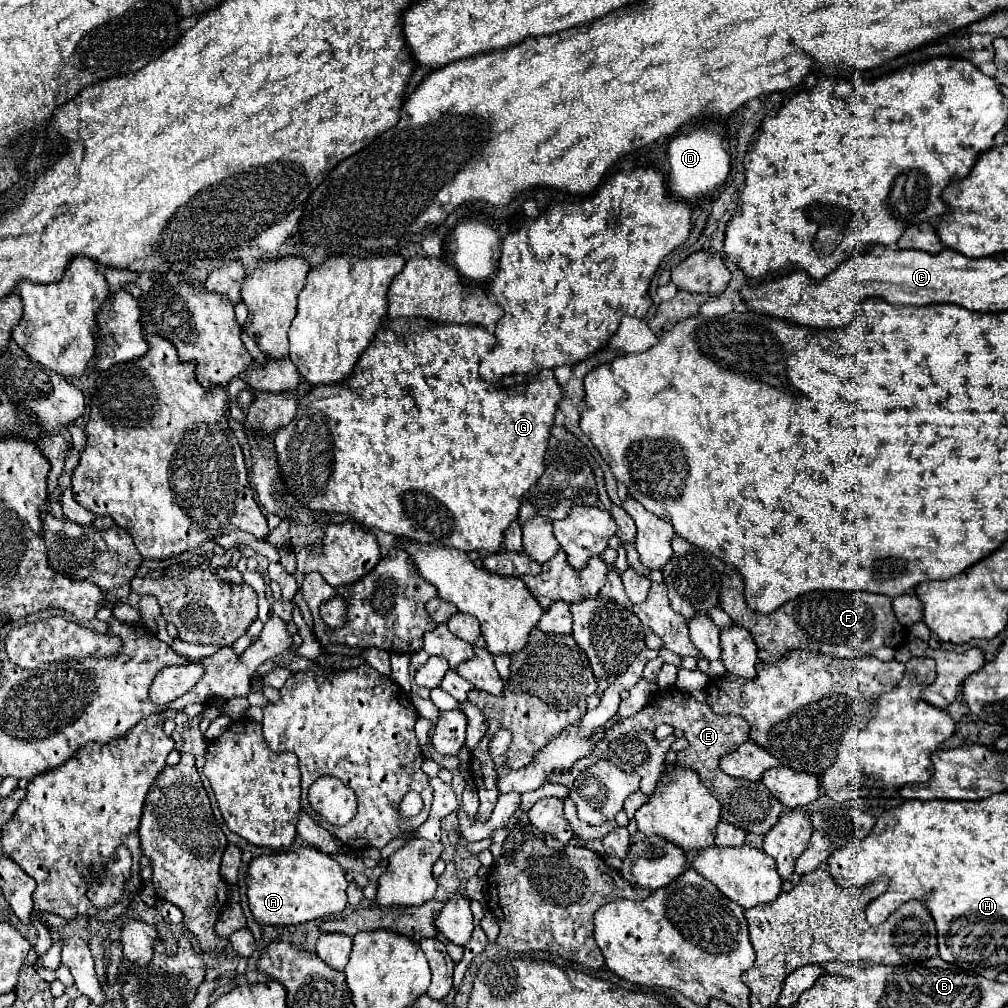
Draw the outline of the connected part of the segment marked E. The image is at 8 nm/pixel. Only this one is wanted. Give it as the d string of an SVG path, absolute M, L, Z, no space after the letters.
M677 689L668 691L660 691L656 693L658 697L654 697L646 707L642 707L634 717L628 717L624 721L616 721L612 723L612 727L606 731L604 739L614 741L616 737L630 733L630 731L638 731L638 729L648 729L654 731L660 723L672 725L672 727L680 727L686 733L688 739L688 747L684 751L678 753L678 763L686 763L686 767L694 769L700 775L700 781L706 785L706 789L714 795L720 797L722 803L722 819L748 831L748 833L766 833L780 817L782 813L782 803L774 797L768 795L768 791L764 791L762 783L748 783L744 779L732 779L728 775L724 775L718 767L718 757L732 753L736 747L740 747L740 743L744 743L748 739L748 723L740 717L740 715L716 715L710 711L710 707L706 703L698 703L692 695L684 695Z

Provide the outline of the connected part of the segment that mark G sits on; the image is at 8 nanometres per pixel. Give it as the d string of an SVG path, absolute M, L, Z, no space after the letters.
M382 317L380 329L376 331L370 347L356 361L352 375L338 383L314 385L306 393L306 397L300 399L294 421L290 421L286 427L276 429L274 441L276 441L276 451L280 455L280 467L286 487L316 511L348 513L356 521L368 527L378 527L384 533L392 533L396 537L404 535L422 543L456 547L466 553L482 549L486 549L488 553L496 553L504 541L504 529L512 523L512 519L518 517L518 507L524 493L532 487L532 481L536 481L544 473L544 451L548 445L548 435L558 401L562 399L562 389L558 387L554 371L550 369L540 371L536 379L526 383L526 387L522 387L520 391L514 387L498 389L492 383L484 381L478 375L478 365L488 361L490 349L494 345L496 345L494 335L490 335L480 325L448 325L448 323L432 323L426 319Z

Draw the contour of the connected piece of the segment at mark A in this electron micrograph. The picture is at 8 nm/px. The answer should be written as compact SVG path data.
M310 845L290 853L260 855L250 861L246 875L250 911L260 925L298 925L342 913L346 907L346 887L348 881L338 861Z

